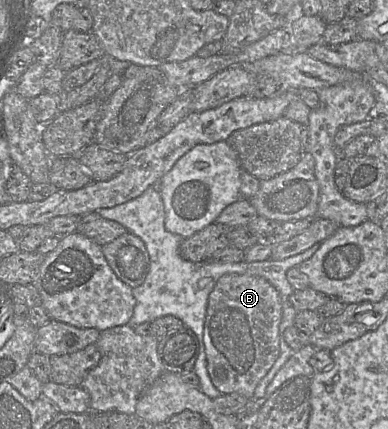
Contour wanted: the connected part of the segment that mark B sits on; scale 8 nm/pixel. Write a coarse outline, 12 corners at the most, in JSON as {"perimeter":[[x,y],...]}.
{"perimeter":[[259,276],[208,297],[207,371],[251,400],[279,356],[282,302]]}

